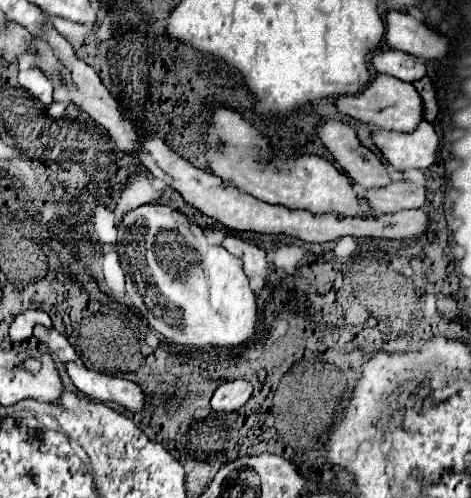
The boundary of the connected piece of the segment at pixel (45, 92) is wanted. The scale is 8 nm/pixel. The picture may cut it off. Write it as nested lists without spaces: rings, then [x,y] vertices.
[[[39,67],[23,69],[19,73],[19,83],[41,103],[45,103],[45,105],[53,103],[53,83],[51,83],[51,79],[47,79],[47,75]]]

